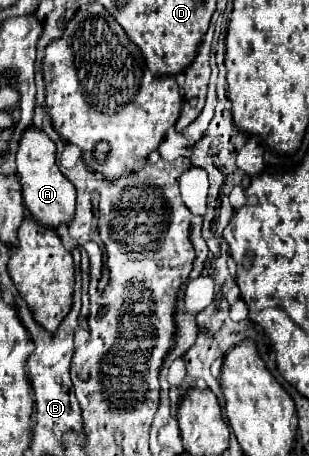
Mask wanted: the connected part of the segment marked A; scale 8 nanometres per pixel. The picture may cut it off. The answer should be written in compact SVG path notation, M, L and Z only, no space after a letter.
M31 126L23 132L17 148L17 174L23 186L23 200L33 218L53 228L61 222L69 222L75 214L75 186L57 168L55 154L55 144L43 130Z

